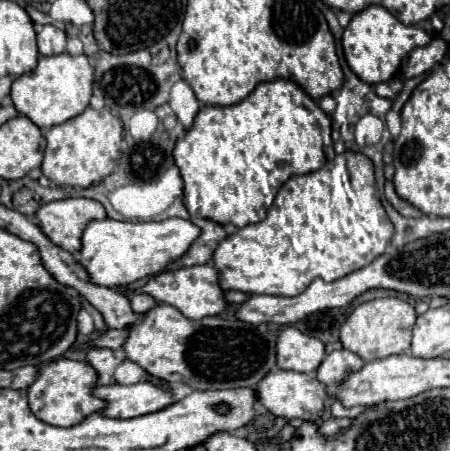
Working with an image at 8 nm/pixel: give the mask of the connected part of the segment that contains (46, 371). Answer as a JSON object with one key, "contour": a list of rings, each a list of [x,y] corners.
{"contour":[[[54,360],[50,364],[44,364],[40,368],[40,374],[36,382],[28,388],[28,402],[34,416],[46,424],[52,426],[74,426],[76,422],[82,422],[88,414],[102,412],[106,408],[106,402],[102,398],[94,396],[98,374],[96,370],[86,362],[76,360]]]}

